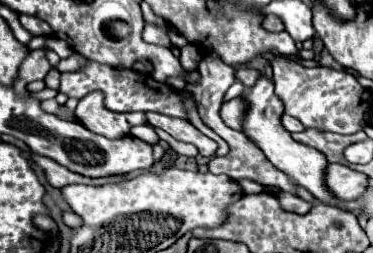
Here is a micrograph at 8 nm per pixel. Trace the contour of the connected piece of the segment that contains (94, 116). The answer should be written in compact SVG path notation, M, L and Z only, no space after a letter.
M94 91L84 95L76 107L76 119L90 131L108 139L118 139L130 133L136 125L147 122L143 112L116 113L104 107L104 95Z

